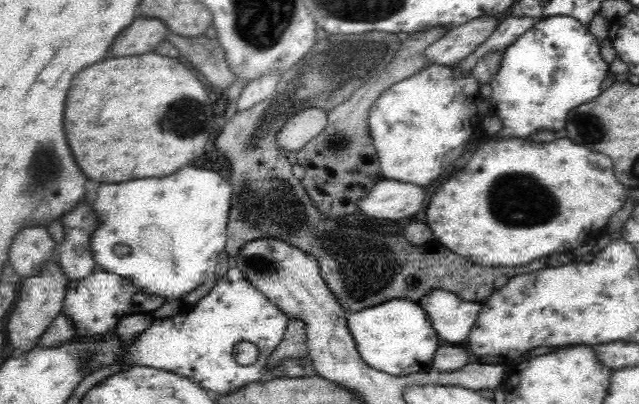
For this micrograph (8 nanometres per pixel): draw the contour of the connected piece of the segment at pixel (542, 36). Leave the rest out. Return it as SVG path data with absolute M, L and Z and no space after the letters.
M572 16L540 18L540 22L536 22L532 30L522 34L512 46L504 50L500 72L490 82L492 84L490 114L500 118L502 128L500 128L500 134L494 134L494 136L484 134L480 142L486 144L486 142L500 142L500 140L510 140L510 138L526 138L530 132L536 132L536 130L552 130L552 132L562 130L566 126L568 110L578 108L580 104L590 102L602 94L600 84L606 76L606 70L610 70L610 64L606 64L600 58L598 40L582 22L578 22Z

